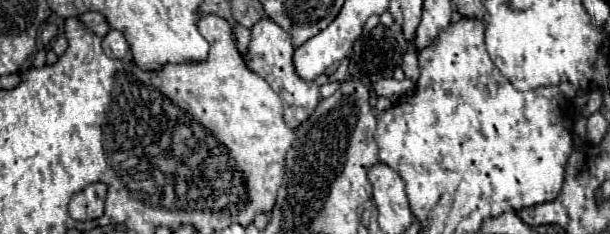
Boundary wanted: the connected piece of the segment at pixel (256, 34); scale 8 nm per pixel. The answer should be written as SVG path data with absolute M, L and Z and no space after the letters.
M260 18L254 24L252 40L248 46L248 56L250 56L248 68L252 72L256 72L258 76L262 76L270 84L270 88L280 96L282 106L284 106L284 122L290 128L298 128L318 106L320 88L316 86L316 82L306 82L306 80L298 78L298 74L294 72L294 66L292 66L292 54L294 54L294 46L292 46L290 34L286 30L282 30L276 22L272 22L270 18Z

